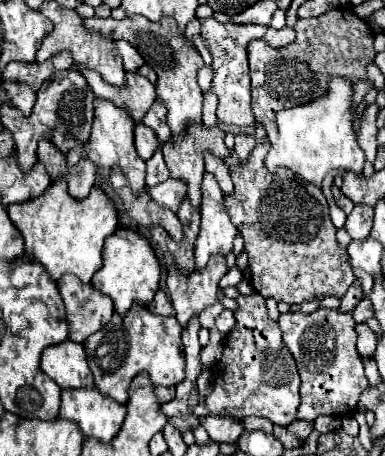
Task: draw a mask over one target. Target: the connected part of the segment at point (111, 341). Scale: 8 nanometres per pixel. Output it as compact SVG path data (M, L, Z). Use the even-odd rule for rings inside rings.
M132 304L126 316L114 312L102 332L92 334L84 342L88 364L92 368L96 388L112 396L116 402L128 402L128 386L140 372L148 372L154 386L176 386L184 380L182 324L174 316L156 316L142 304ZM174 380L174 382L172 382Z

